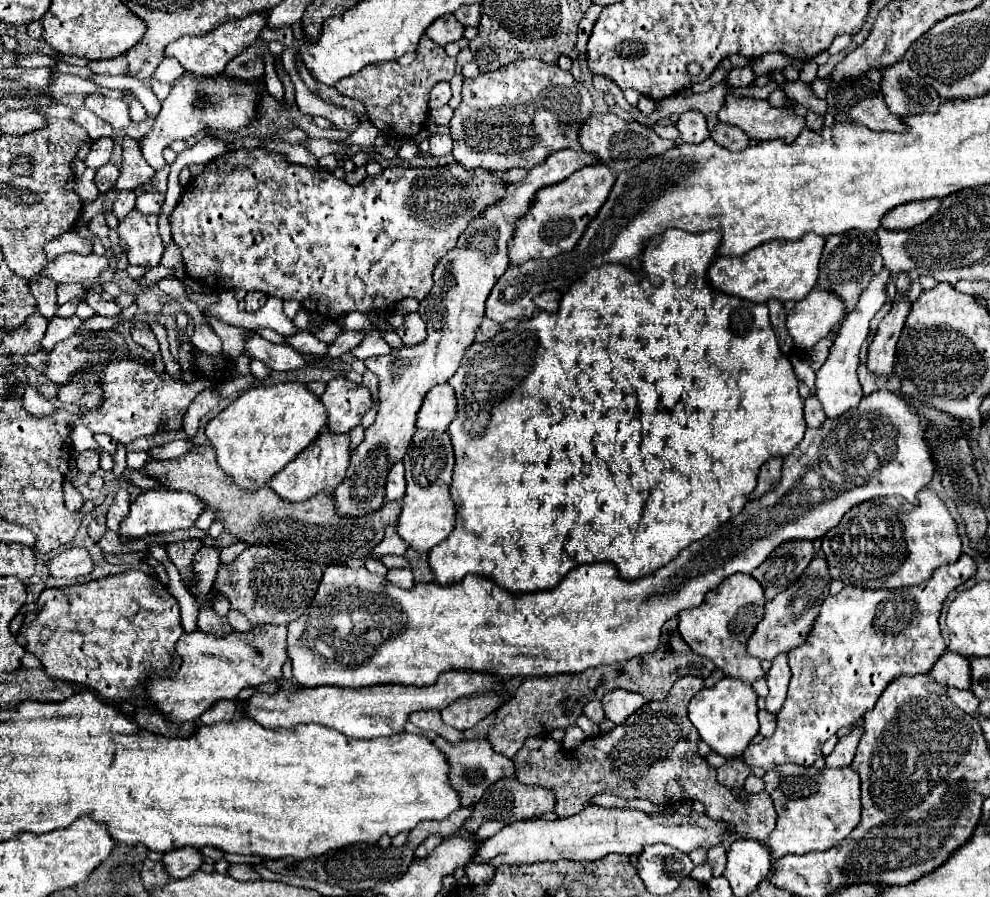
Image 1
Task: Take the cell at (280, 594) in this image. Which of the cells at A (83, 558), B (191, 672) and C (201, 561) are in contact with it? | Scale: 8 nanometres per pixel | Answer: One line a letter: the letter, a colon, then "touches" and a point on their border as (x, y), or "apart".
A: apart
B: touches (269, 624)
C: touches (213, 583)

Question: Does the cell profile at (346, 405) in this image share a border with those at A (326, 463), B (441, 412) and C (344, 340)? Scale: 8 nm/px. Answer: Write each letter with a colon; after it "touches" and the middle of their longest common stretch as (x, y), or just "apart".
A: touches (334, 432)
B: apart
C: apart

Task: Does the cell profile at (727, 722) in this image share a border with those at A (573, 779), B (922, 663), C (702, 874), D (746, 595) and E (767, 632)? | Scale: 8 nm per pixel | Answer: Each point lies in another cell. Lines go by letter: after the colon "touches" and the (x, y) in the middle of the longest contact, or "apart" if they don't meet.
A: touches (688, 716)
B: touches (745, 749)
C: apart
D: touches (739, 679)
E: apart

